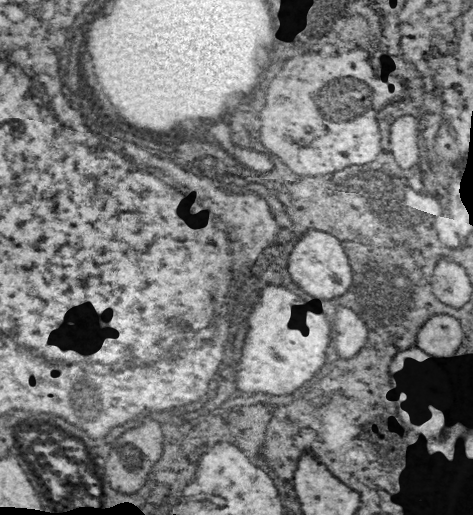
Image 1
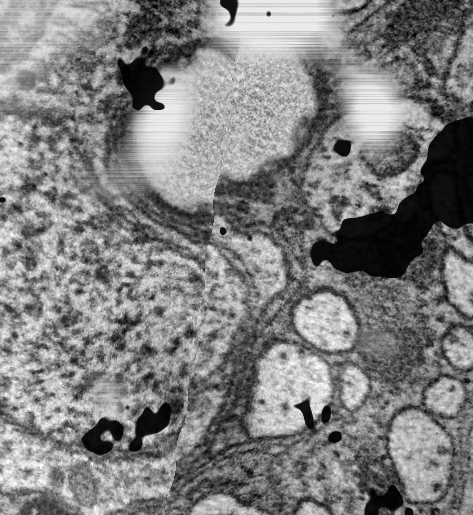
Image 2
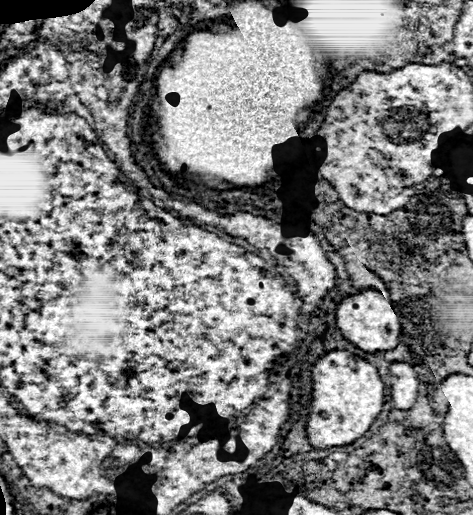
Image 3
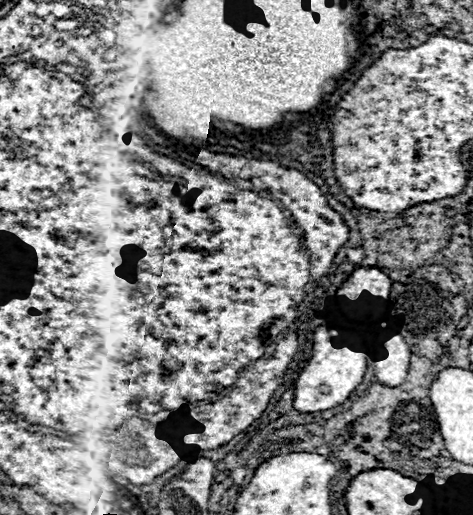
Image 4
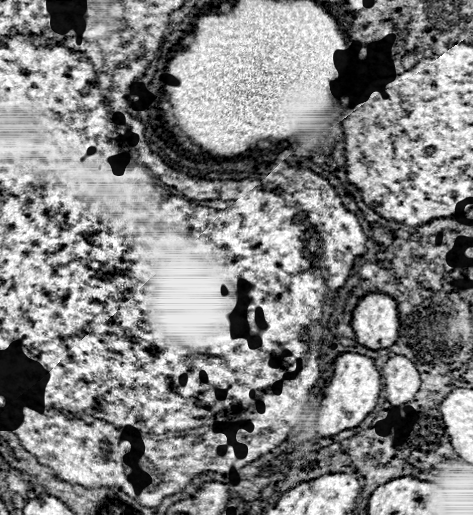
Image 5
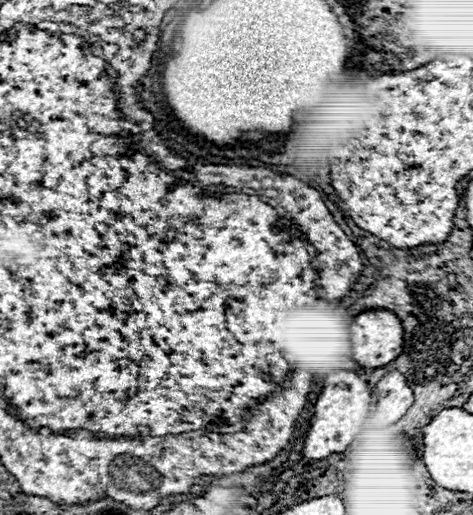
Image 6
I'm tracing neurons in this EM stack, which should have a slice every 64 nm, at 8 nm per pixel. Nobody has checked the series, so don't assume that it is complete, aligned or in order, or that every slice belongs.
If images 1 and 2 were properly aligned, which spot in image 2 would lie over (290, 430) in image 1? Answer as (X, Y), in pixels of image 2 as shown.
(290, 468)

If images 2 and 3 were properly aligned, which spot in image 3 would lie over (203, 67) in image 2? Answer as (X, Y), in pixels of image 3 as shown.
(207, 49)

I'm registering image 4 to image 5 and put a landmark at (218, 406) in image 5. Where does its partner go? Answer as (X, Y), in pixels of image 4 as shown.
(209, 386)

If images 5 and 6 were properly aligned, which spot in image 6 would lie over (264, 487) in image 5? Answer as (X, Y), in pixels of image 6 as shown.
(255, 495)

